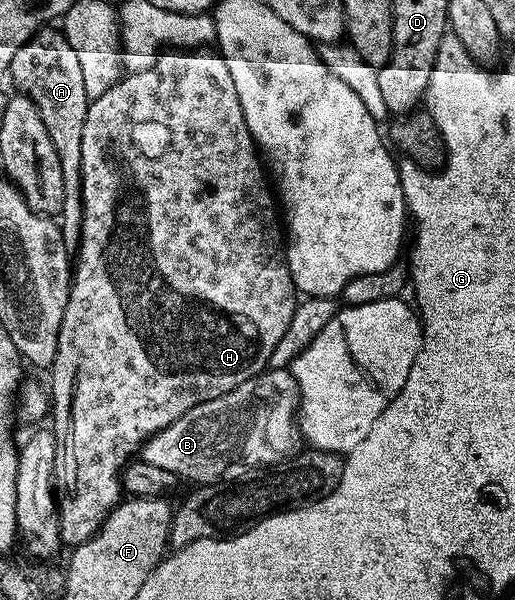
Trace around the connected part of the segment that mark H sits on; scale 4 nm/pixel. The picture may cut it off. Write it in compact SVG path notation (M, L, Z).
M163 51L151 68L123 75L107 92L91 99L88 118L84 118L82 239L76 255L78 260L76 256L68 306L64 310L56 342L56 358L48 369L49 403L52 405L52 418L54 416L52 431L56 438L54 491L58 502L58 535L61 543L69 546L88 542L88 538L96 535L100 525L106 521L106 515L119 504L118 471L126 459L129 461L135 455L133 452L142 442L149 436L157 437L164 426L172 426L172 422L188 414L192 406L209 400L211 396L224 394L240 382L257 376L267 367L272 352L276 350L277 340L283 337L292 320L296 289L290 280L286 261L280 212L268 187L268 176L248 130L248 122L244 122L244 110L240 110L240 98L236 98L232 74L228 74L228 66L217 51Z

